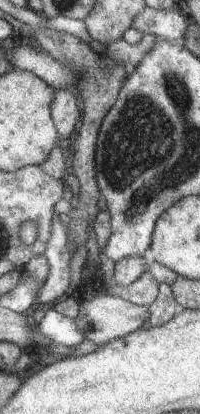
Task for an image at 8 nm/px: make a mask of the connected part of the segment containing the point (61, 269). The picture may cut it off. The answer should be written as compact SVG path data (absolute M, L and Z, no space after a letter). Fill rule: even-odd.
M54 217L51 241L44 253L50 265L50 274L38 289L34 304L53 305L70 294L69 261L72 254L67 247L68 229L66 227L59 217Z

